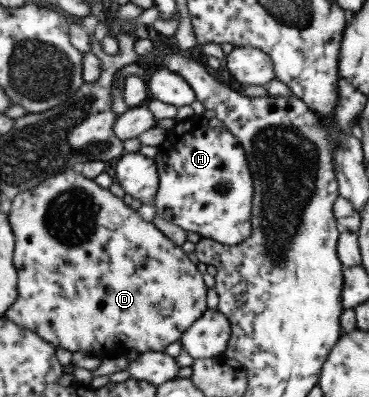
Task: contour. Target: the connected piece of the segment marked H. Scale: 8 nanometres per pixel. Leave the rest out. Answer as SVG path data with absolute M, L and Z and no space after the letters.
M193 115L176 121L165 131L159 151L153 158L158 177L154 195L155 214L164 221L173 223L184 231L193 231L202 239L208 238L222 245L235 246L248 238L250 233L250 207L254 188L252 174L248 169L247 157L234 134L216 118Z

